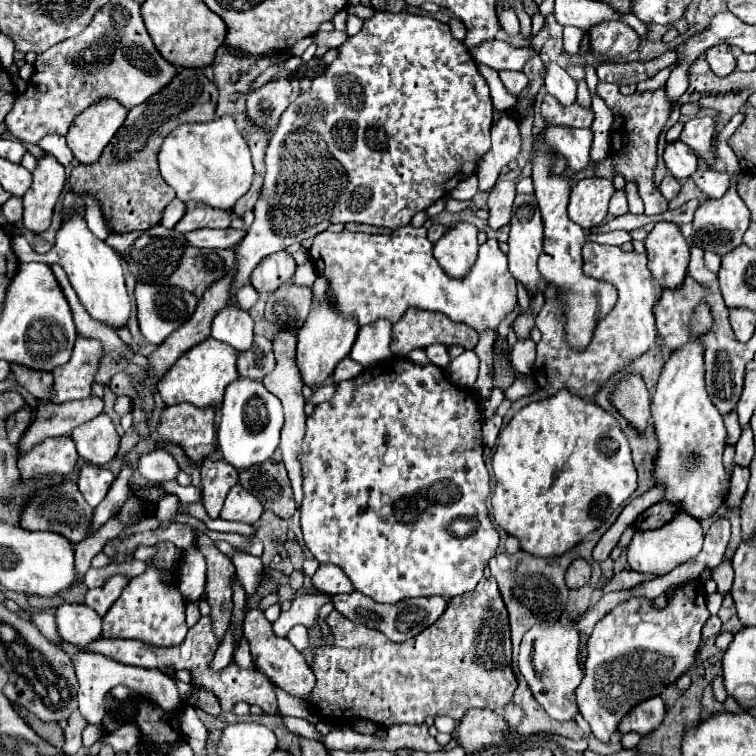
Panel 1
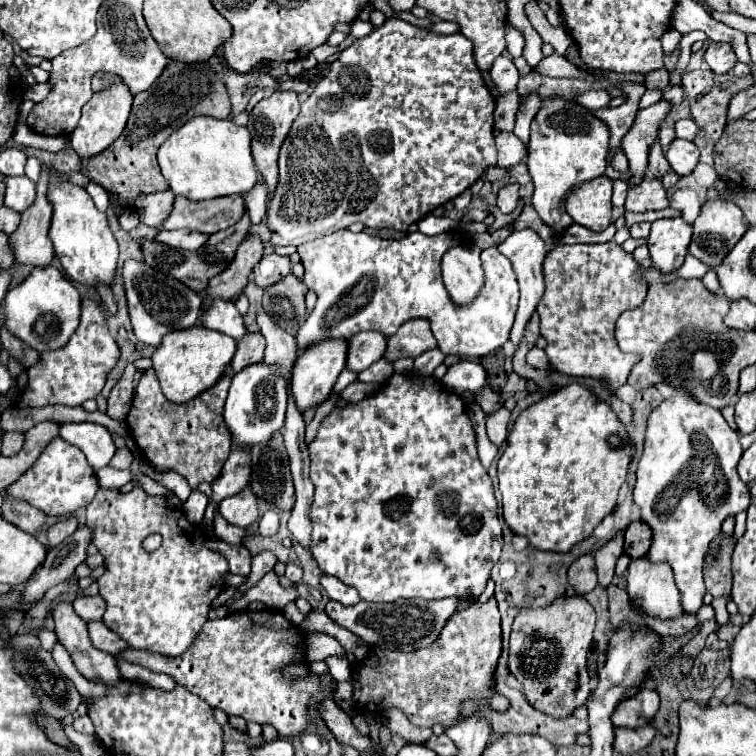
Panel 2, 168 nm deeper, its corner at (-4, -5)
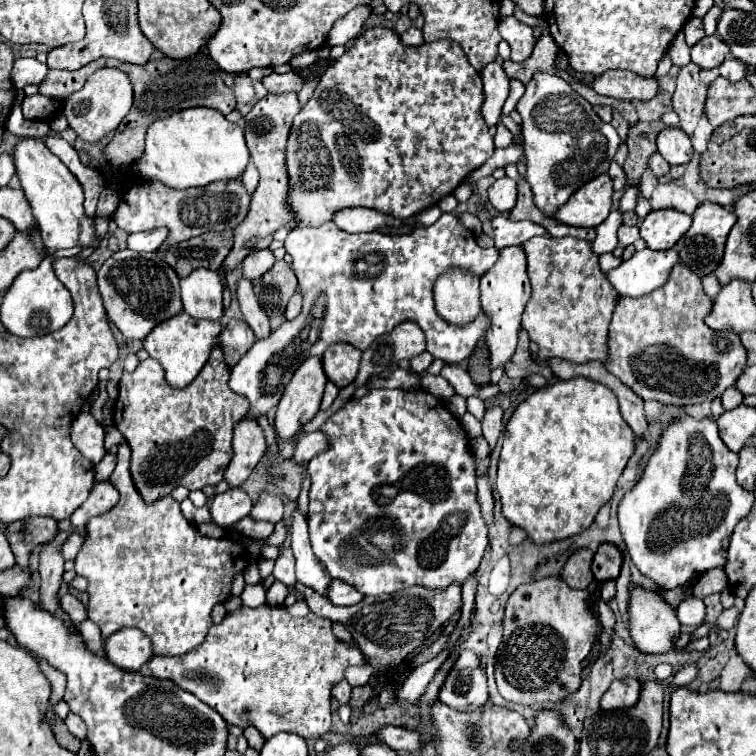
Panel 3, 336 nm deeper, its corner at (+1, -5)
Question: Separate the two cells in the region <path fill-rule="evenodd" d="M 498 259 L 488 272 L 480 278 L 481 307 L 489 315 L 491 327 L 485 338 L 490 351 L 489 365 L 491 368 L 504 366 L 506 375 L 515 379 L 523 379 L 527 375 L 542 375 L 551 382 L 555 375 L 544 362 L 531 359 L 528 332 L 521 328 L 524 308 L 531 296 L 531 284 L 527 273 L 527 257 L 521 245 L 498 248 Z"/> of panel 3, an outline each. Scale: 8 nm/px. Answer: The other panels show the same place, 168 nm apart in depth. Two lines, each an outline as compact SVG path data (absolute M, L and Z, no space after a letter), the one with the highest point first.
M521 245L498 248L498 259L488 272L480 278L481 307L489 315L491 327L485 338L490 351L491 368L505 366L517 348L521 319L531 296L531 284L527 273L527 257Z
M521 328L514 355L512 355L511 359L509 359L504 366L506 375L510 378L522 380L524 377L527 377L527 375L536 373L551 382L554 381L555 375L547 364L544 362L537 363L531 359L530 341L531 339L529 339L528 332L525 331L524 328Z

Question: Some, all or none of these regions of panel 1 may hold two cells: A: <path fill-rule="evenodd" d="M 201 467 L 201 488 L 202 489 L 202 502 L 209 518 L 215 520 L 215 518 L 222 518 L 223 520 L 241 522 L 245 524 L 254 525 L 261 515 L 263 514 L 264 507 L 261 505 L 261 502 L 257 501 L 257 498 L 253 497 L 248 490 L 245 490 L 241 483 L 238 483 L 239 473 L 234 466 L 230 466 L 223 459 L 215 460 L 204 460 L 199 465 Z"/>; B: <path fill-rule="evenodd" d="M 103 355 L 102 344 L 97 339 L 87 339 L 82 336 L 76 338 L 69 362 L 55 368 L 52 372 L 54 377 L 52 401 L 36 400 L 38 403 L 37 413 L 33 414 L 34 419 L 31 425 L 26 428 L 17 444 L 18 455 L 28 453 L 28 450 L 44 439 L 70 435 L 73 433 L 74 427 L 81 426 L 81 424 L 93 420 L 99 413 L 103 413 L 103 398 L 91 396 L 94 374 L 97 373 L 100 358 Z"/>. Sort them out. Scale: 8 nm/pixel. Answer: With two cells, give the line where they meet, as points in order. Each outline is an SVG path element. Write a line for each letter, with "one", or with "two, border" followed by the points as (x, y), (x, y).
A: two, border (238, 483), (235, 483), (226, 493), (220, 510), (220, 516)
B: two, border (90, 395), (79, 399), (52, 402)

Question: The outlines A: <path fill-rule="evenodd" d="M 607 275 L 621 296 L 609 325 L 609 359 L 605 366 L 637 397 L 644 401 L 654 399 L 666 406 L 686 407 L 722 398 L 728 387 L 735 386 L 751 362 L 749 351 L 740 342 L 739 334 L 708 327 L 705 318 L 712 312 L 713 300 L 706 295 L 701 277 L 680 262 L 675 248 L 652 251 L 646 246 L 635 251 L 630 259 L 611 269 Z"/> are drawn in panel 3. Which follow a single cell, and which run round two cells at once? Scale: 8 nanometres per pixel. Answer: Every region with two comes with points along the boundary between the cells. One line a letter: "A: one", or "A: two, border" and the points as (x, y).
A: two, border (680, 263), (671, 271), (667, 280), (661, 286), (648, 294), (636, 297), (621, 296)

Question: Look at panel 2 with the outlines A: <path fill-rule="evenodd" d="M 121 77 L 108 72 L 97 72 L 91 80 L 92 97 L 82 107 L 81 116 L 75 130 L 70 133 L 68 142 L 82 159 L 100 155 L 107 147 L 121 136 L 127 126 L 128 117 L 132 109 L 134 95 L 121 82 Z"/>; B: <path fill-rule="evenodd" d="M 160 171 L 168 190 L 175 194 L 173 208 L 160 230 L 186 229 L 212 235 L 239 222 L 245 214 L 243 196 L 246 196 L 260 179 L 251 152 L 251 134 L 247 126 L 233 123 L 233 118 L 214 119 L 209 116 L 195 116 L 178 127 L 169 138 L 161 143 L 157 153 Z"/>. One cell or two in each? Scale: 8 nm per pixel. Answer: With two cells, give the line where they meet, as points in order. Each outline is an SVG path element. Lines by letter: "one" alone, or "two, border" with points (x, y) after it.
A: two, border (120, 81), (113, 82), (92, 92)
B: two, border (176, 196), (181, 194), (193, 200), (222, 197), (225, 194), (234, 193), (242, 196)

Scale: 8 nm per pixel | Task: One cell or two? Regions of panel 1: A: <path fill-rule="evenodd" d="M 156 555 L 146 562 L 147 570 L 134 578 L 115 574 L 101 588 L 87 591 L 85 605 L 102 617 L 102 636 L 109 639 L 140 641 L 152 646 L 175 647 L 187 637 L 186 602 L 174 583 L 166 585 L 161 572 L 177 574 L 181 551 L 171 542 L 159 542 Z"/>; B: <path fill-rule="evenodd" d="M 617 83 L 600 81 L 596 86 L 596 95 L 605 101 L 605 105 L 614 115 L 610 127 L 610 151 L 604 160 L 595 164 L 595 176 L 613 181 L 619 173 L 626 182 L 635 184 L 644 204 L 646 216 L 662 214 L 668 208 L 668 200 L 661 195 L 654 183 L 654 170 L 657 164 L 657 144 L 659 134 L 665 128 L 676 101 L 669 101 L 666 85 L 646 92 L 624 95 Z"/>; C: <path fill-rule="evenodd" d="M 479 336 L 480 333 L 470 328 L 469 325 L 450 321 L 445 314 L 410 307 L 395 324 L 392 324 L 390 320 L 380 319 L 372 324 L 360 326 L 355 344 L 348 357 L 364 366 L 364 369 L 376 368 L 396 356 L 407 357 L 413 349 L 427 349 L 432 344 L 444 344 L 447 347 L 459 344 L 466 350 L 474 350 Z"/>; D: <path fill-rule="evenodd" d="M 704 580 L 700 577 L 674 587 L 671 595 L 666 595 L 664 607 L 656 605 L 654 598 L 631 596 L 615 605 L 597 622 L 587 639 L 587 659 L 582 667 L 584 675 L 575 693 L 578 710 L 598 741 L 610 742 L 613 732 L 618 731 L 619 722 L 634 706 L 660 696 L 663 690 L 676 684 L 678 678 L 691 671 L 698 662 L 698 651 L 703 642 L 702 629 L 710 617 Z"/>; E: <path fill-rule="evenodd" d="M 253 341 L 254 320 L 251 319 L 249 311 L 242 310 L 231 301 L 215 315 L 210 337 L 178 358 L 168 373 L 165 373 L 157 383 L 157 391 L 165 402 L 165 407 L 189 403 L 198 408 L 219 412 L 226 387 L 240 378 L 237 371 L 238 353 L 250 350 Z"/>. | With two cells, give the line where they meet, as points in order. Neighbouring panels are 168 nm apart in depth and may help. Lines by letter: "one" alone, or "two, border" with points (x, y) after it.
A: two, border (131, 578), (116, 598), (102, 617)
B: one
C: two, border (393, 324), (389, 345), (393, 357)
D: one
E: two, border (210, 337), (212, 336), (220, 341), (224, 341), (237, 353)

